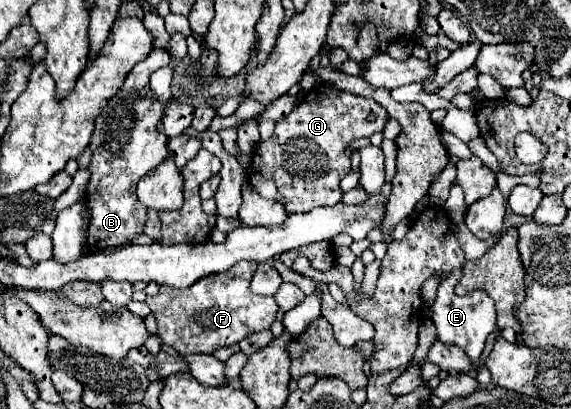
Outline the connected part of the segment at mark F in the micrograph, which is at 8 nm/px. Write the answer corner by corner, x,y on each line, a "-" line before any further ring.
238,262
224,274
206,276
200,282
184,290
160,288
158,296
148,296
150,306
158,322
158,338
174,346
184,354
212,354
222,346
238,344
254,332
268,330
276,318
276,302
272,298
258,296
250,290
250,278
256,272
258,262

